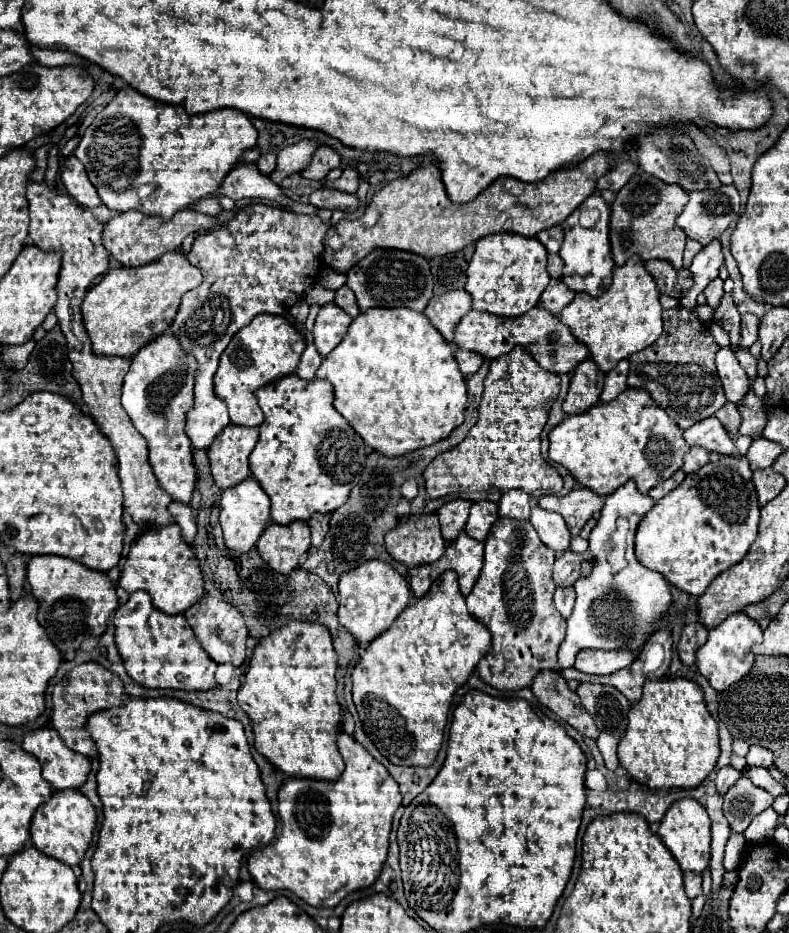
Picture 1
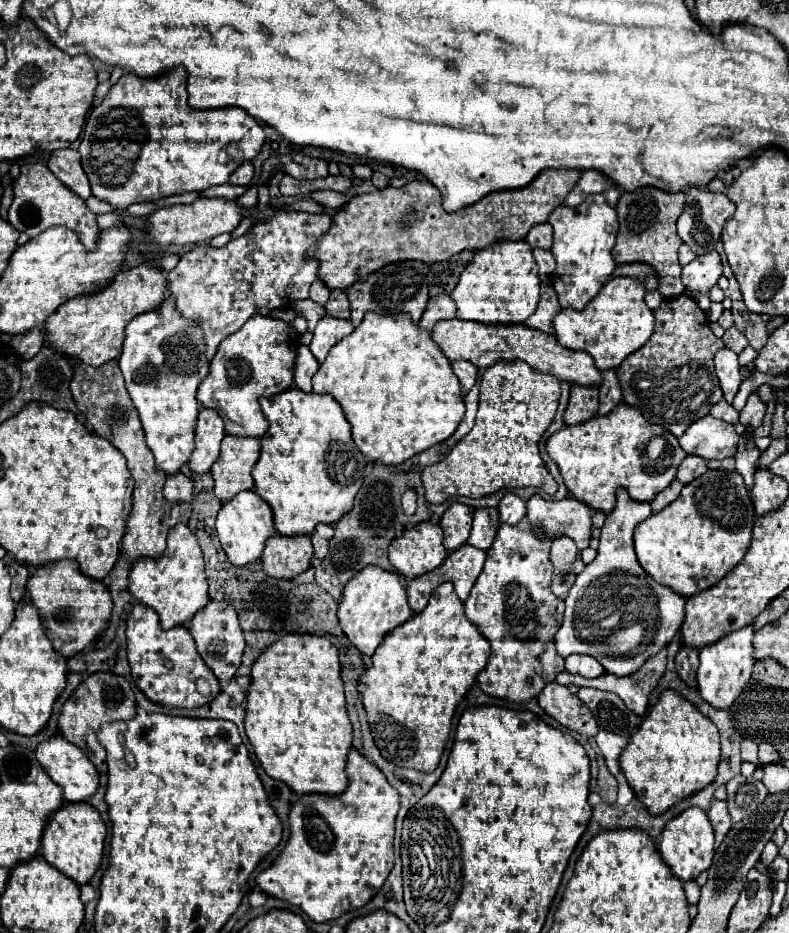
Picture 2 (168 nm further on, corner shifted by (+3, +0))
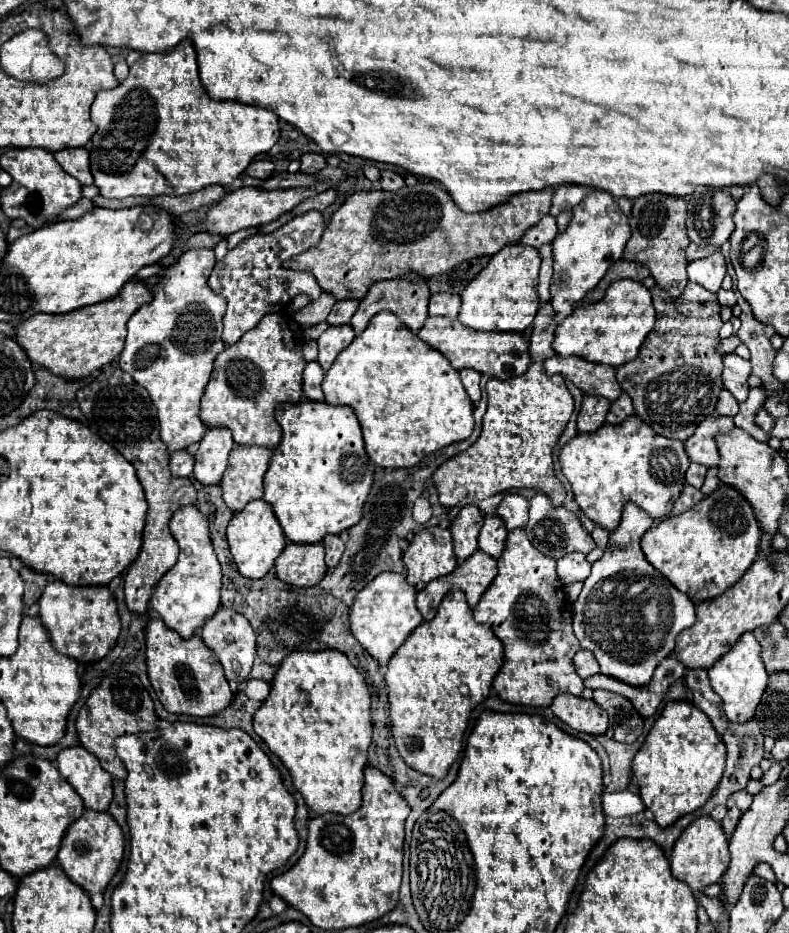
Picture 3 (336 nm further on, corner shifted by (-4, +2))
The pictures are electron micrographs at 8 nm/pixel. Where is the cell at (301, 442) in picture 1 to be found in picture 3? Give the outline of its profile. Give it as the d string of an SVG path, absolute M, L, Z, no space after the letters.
M316 401L286 403L276 409L276 419L282 427L282 441L274 449L270 469L264 477L264 501L272 505L284 535L292 543L322 543L324 535L338 535L362 519L362 507L372 489L376 465L364 451L360 423L350 407L332 407Z

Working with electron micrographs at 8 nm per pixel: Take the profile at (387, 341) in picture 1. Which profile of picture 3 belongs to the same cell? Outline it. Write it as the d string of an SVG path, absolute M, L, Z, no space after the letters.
M378 313L366 331L336 357L334 365L324 375L322 391L328 405L348 405L354 409L364 433L366 453L378 467L384 469L414 467L426 455L468 439L474 429L474 405L462 389L460 373L454 371L442 353L430 349L416 333L410 333L410 329L400 325L398 317L392 313Z

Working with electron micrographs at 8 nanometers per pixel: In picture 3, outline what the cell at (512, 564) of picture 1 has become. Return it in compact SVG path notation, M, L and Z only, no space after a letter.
M524 529L510 531L506 549L498 559L498 575L492 581L490 589L482 595L482 601L474 607L474 619L478 623L490 625L494 635L504 643L504 663L494 679L494 689L502 701L508 701L512 705L550 707L552 699L558 693L582 695L584 691L584 679L576 675L572 665L572 657L580 651L580 645L572 633L572 613L564 603L564 585L558 581L554 565L554 559L542 557L542 553L530 545Z

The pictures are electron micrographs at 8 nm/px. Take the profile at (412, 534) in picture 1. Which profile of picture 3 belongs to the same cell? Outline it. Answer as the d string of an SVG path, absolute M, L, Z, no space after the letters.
M442 527L422 529L404 551L404 565L406 581L414 587L452 573L458 565L458 559L452 549L450 531Z

